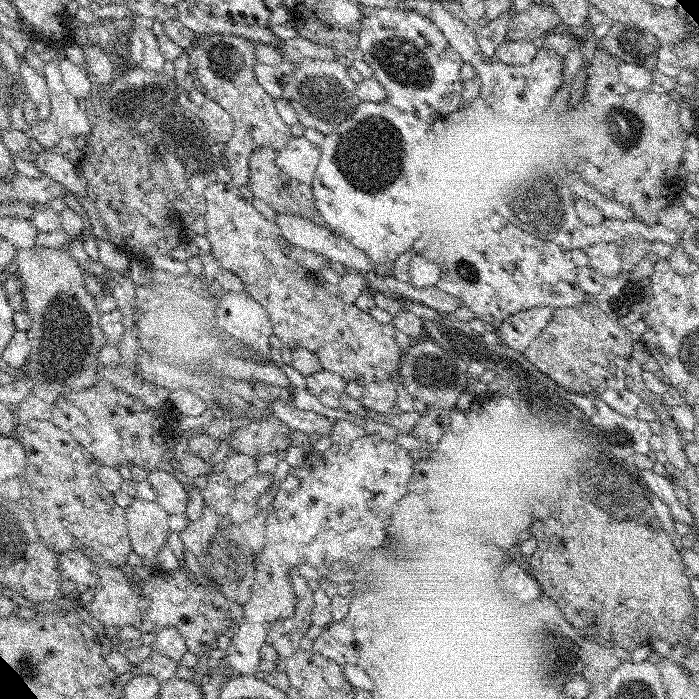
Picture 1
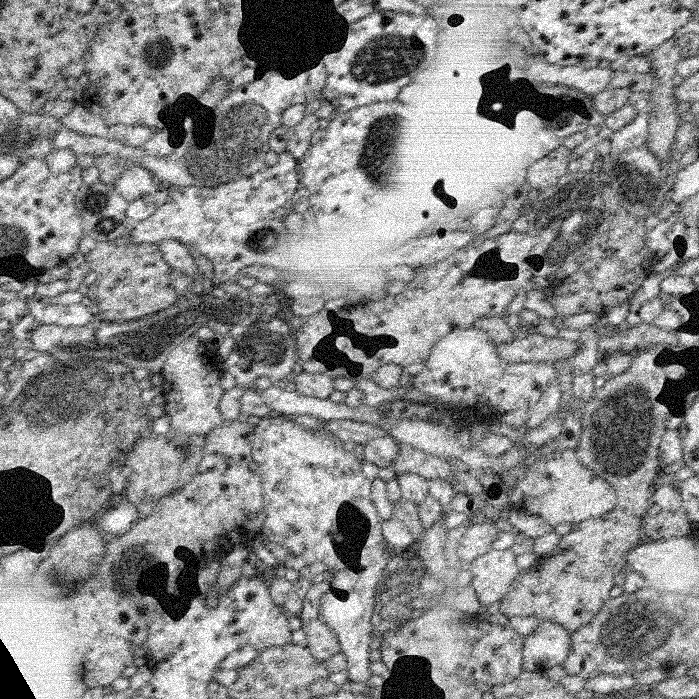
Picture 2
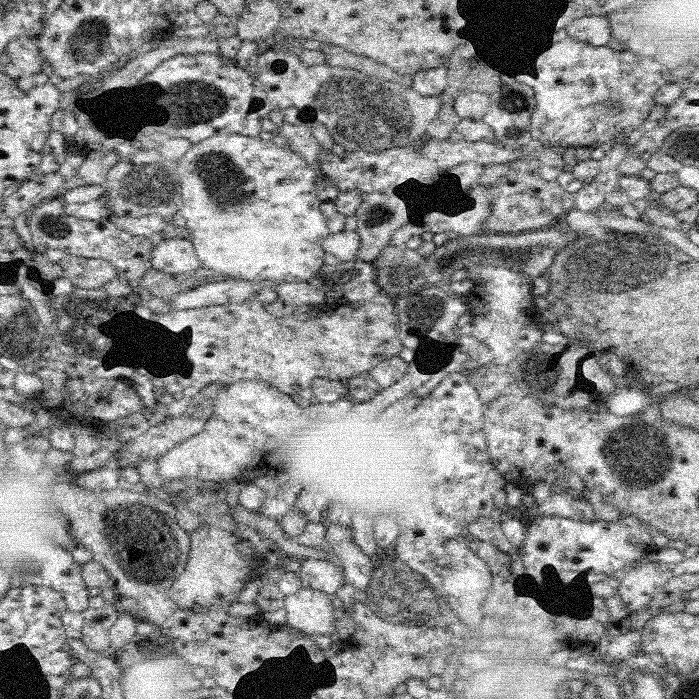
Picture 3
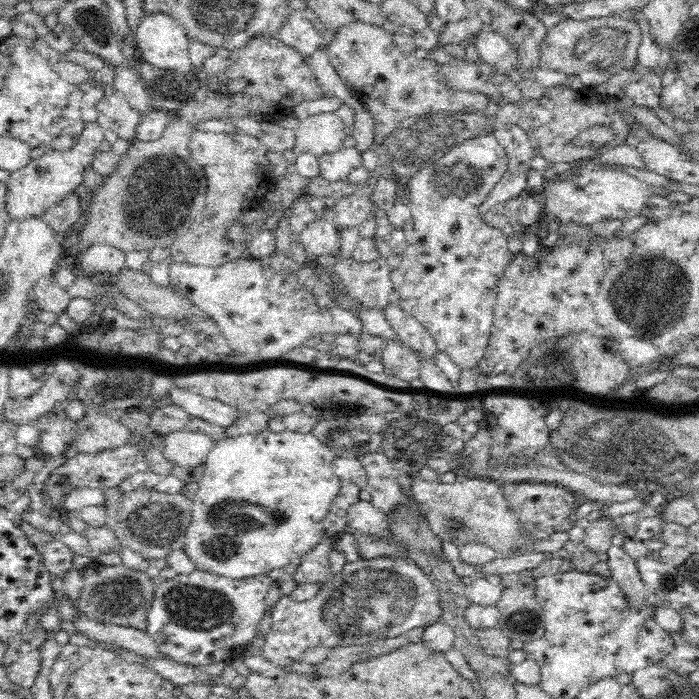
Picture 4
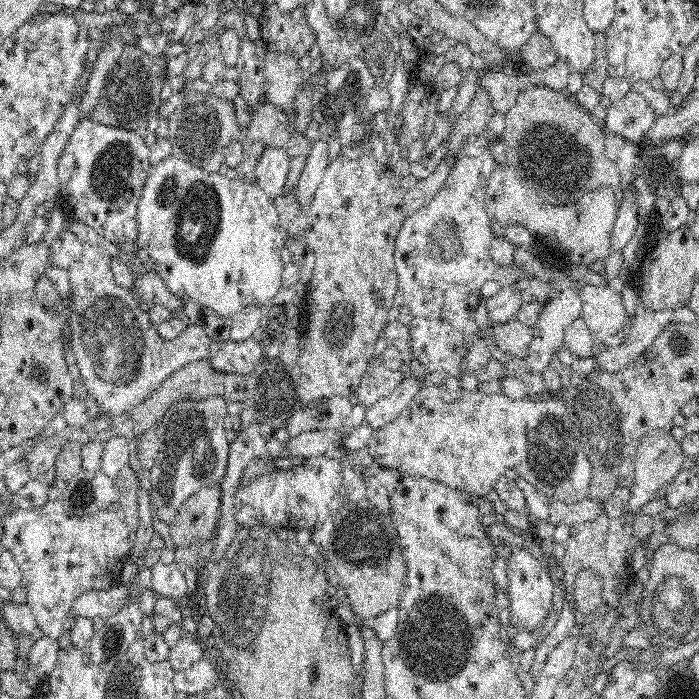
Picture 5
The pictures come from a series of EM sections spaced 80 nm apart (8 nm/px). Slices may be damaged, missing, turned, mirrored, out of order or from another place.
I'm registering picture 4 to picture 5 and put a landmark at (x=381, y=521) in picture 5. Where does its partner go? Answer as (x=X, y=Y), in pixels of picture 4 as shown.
(x=533, y=353)

